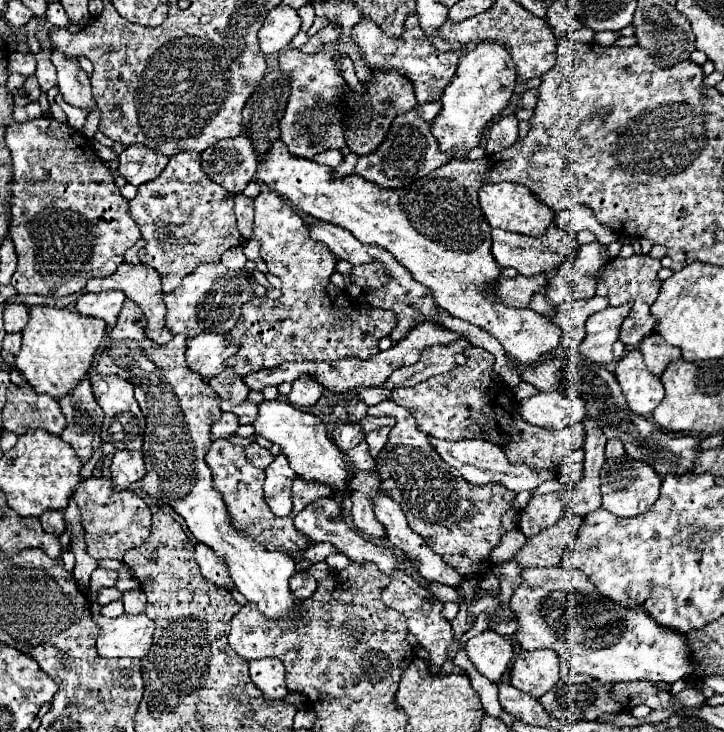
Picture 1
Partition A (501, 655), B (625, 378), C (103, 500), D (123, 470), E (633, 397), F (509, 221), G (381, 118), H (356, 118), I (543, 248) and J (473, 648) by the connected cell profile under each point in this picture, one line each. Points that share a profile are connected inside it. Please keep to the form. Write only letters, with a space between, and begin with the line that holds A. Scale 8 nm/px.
A J
B E
C
D
F
G H
I

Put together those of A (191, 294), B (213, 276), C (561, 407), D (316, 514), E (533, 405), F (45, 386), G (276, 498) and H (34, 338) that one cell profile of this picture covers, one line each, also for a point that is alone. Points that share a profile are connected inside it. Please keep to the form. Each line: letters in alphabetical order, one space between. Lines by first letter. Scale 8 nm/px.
A B
C E
D
F H
G

